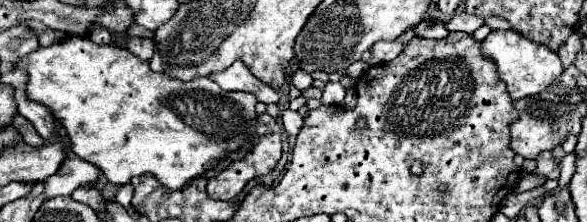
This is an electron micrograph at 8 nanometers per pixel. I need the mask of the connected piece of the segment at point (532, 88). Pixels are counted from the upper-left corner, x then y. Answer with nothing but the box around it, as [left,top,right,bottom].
[481,31,563,101]

